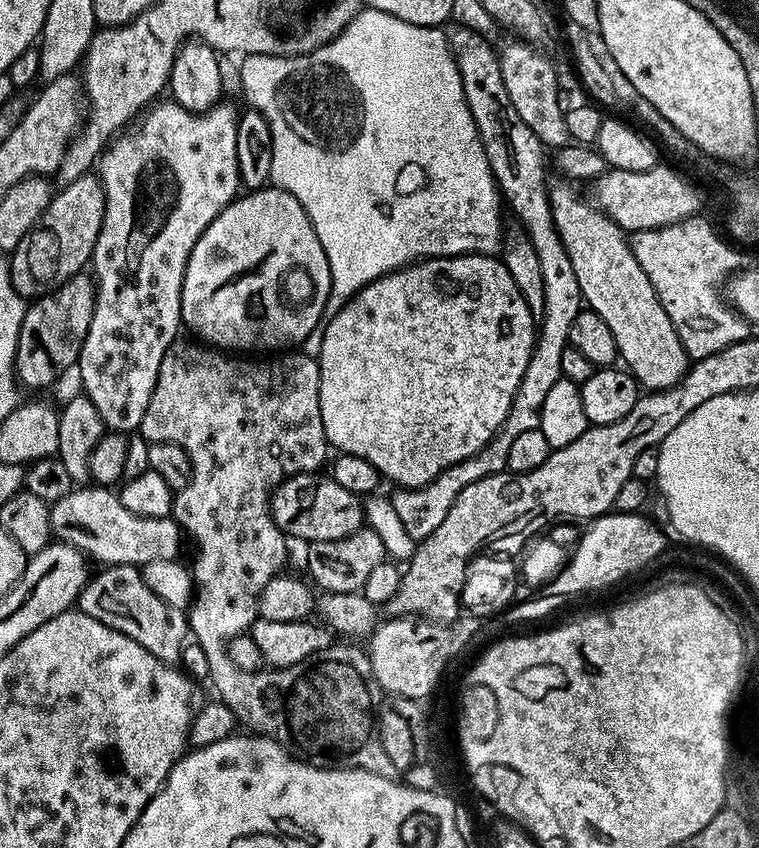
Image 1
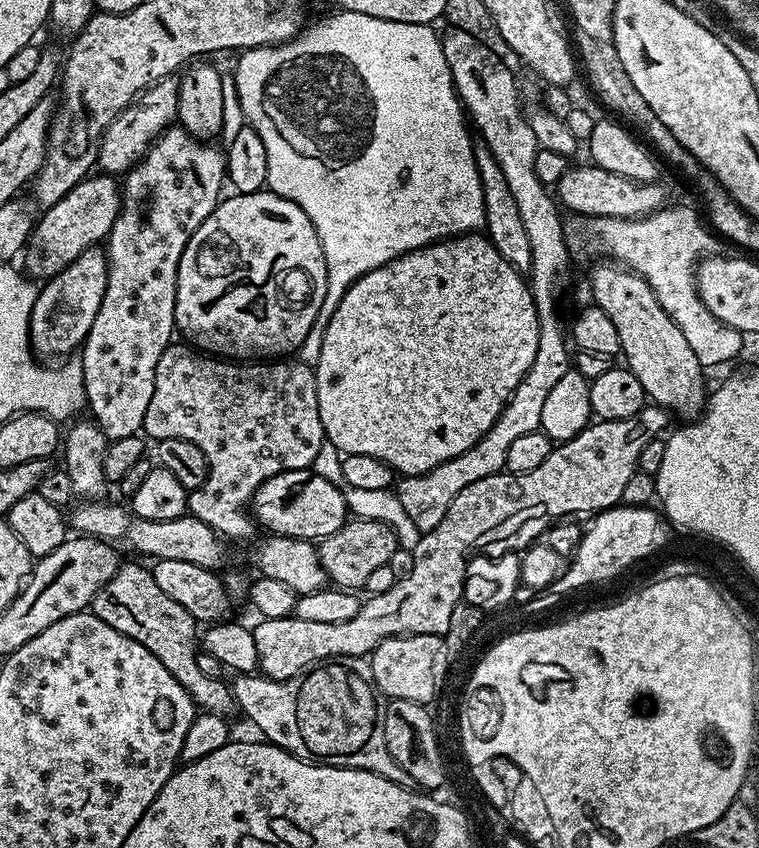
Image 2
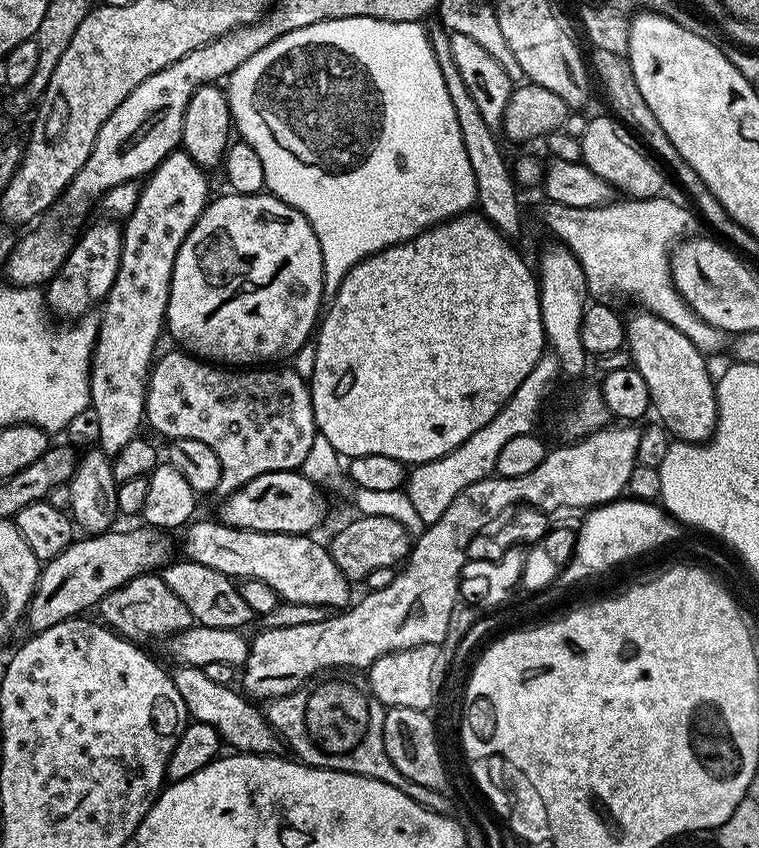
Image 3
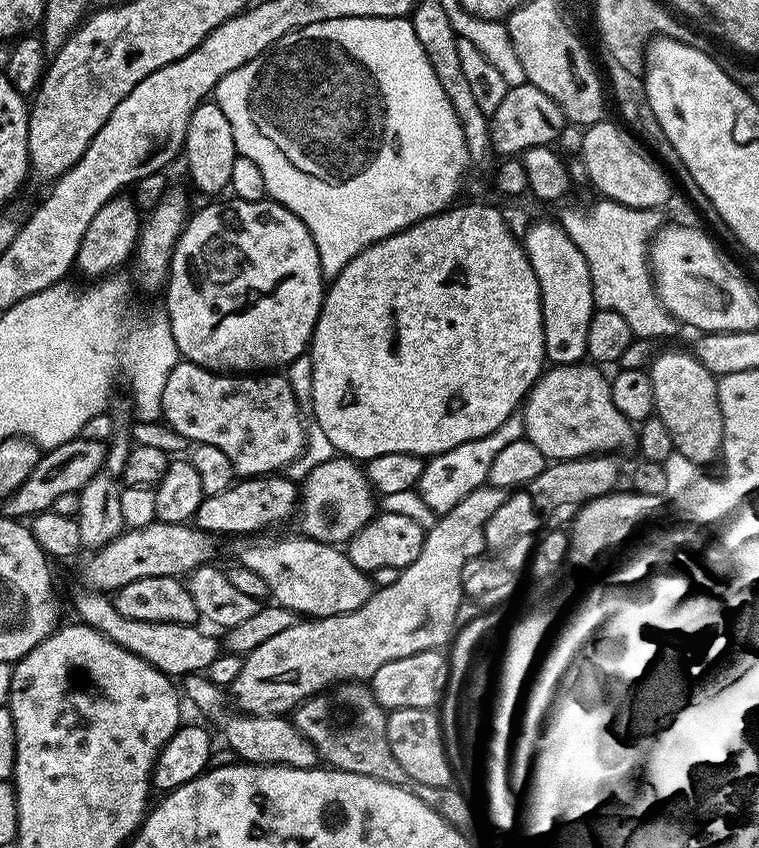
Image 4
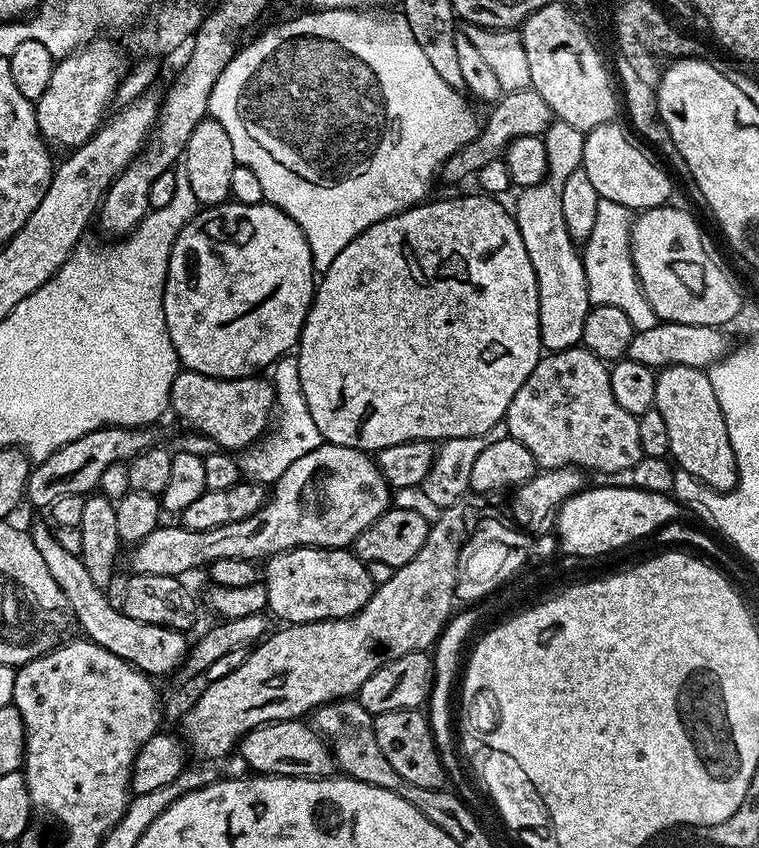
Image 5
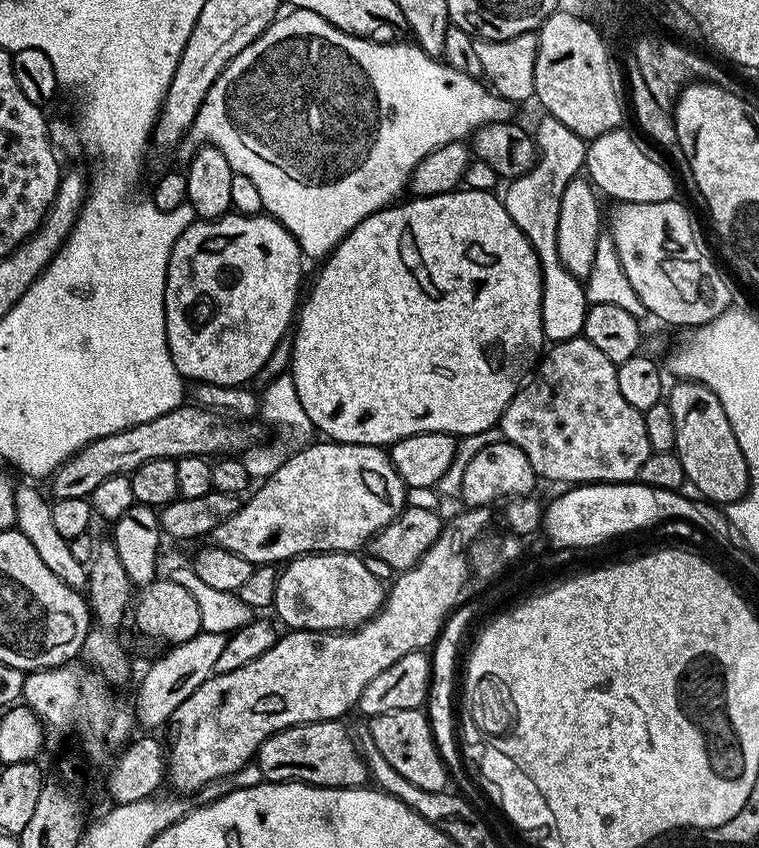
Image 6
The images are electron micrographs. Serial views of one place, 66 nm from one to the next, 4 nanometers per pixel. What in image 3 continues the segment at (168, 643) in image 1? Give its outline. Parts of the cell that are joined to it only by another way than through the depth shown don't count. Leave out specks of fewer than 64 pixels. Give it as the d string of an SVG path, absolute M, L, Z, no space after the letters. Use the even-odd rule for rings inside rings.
M145 574L135 576L130 582L118 586L118 590L110 590L98 605L99 619L113 632L133 641L144 642L151 636L167 638L176 632L184 632L191 628L194 621L190 610L186 610L182 598L166 586L163 575ZM177 665L171 671L171 677L184 700L187 715L192 720L206 722L217 728L221 741L228 743L229 740L236 747L233 749L247 749L252 754L276 754L281 751L280 735L269 726L267 715L261 709L259 712L255 708L257 705L241 691L231 685L211 681L202 668L192 665Z

